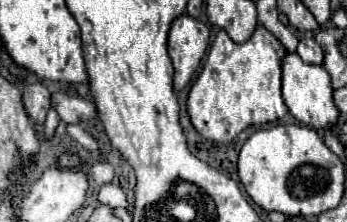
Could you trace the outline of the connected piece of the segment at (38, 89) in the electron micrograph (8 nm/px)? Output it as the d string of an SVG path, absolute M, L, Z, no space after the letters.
M42 83L26 85L22 91L22 103L34 123L44 123L50 109L50 91Z

